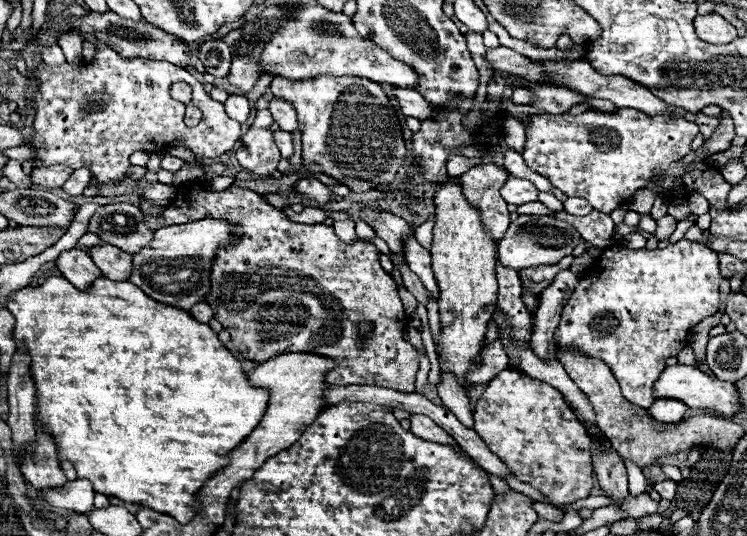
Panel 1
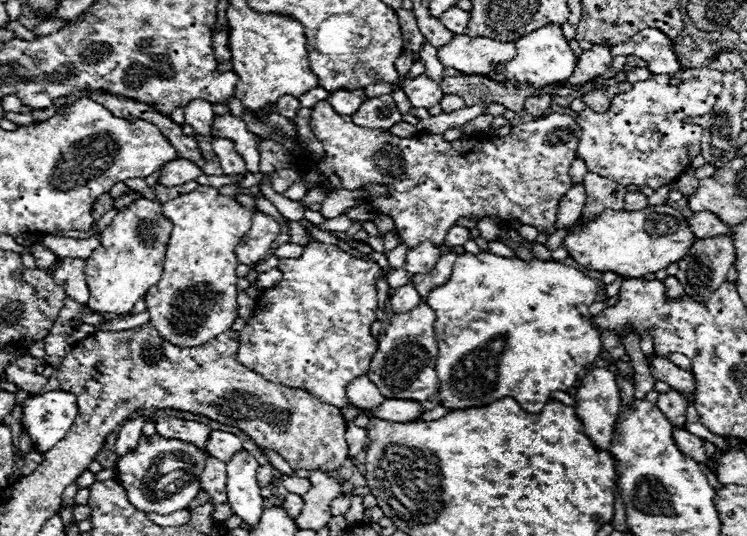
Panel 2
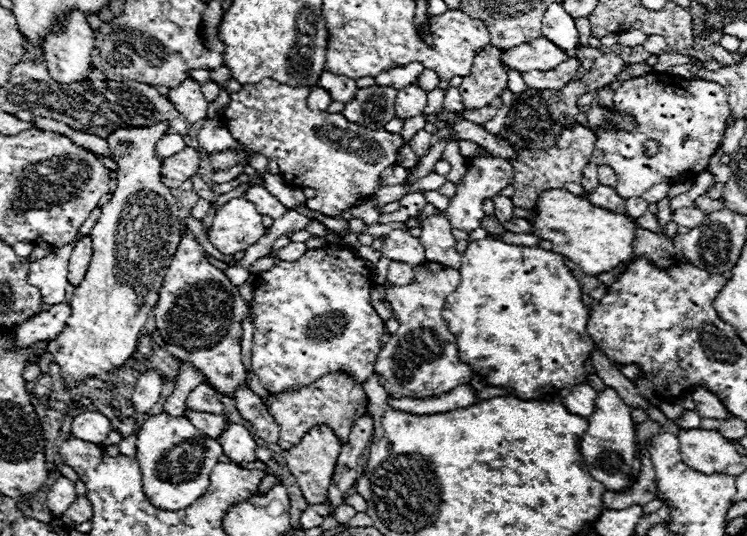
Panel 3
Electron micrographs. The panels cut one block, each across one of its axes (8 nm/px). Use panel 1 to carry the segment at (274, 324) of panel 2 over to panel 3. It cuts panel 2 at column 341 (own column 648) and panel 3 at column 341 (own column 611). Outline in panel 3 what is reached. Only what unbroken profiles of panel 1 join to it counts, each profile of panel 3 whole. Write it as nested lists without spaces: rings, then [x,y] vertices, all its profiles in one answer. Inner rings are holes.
[[[336,244],[308,250],[294,262],[278,260],[274,268],[262,272],[254,284],[252,296],[252,372],[258,376],[260,384],[272,394],[290,392],[314,384],[324,374],[336,370],[346,370],[364,384],[364,380],[374,372],[374,360],[382,350],[384,336],[384,320],[370,304],[370,290],[370,270],[352,250]]]

